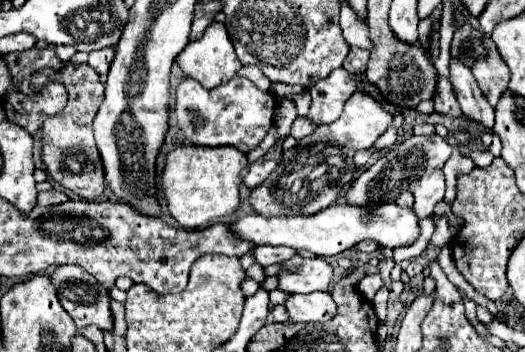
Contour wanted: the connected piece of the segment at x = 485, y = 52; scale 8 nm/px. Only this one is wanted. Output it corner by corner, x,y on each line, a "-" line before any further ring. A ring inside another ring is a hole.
465,21
453,35
451,57
471,69
479,89
491,105
495,105
509,87
509,67
501,59
493,39
481,31
469,29

